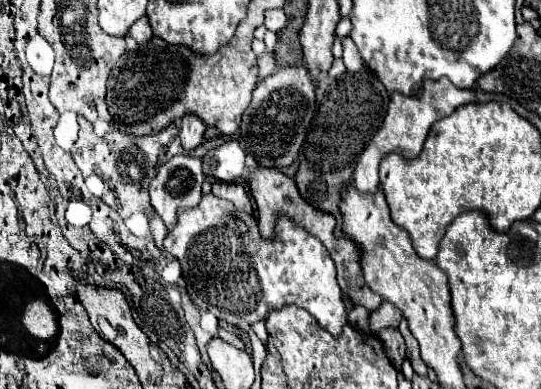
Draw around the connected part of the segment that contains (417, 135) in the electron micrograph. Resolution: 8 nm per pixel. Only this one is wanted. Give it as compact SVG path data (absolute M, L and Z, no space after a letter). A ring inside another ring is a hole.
M427 79L423 83L423 93L419 97L407 97L401 93L393 93L387 115L383 119L383 125L379 127L379 131L375 133L375 137L371 139L371 143L367 145L367 149L361 153L359 163L355 167L353 173L353 183L359 191L363 193L371 193L377 189L379 185L379 161L389 155L389 153L399 153L403 157L415 157L419 155L425 137L431 129L431 125L441 119L443 115L451 115L451 111L455 111L459 105L471 103L475 101L475 91L473 89L459 89L455 87L449 79L439 79L439 81L431 81Z

